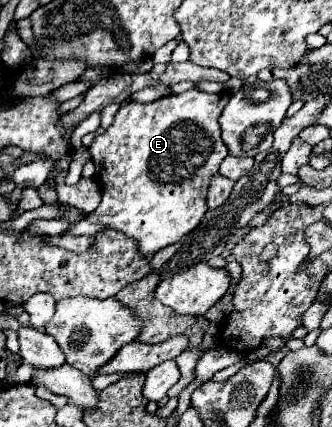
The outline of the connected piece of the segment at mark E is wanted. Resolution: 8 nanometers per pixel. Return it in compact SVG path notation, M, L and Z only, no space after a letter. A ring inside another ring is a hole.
M193 87L193 89L185 91L185 93L179 93L179 95L171 93L171 95L167 95L167 97L161 97L161 99L157 99L157 101L145 103L145 105L143 105L143 103L125 103L125 105L121 105L119 111L117 111L117 115L115 115L113 125L111 125L103 135L99 135L99 137L93 141L93 145L89 147L91 159L93 159L95 167L97 167L95 181L103 185L103 197L101 197L99 207L89 215L87 221L91 221L91 223L103 223L103 225L107 225L107 227L111 227L111 229L117 229L117 231L123 231L125 235L131 235L131 237L139 243L141 253L145 253L145 255L147 255L147 253L157 253L159 249L163 249L163 247L167 247L167 245L173 245L173 243L177 243L181 237L185 237L187 233L191 233L191 231L201 223L203 215L207 213L207 187L209 187L209 177L213 177L213 173L219 171L221 161L223 161L225 155L229 153L227 147L225 147L225 143L223 143L223 139L221 139L221 127L219 127L219 121L217 121L219 115L221 115L221 111L223 111L225 105L229 103L229 99L231 99L229 93L205 93L205 91L197 89L197 87Z

